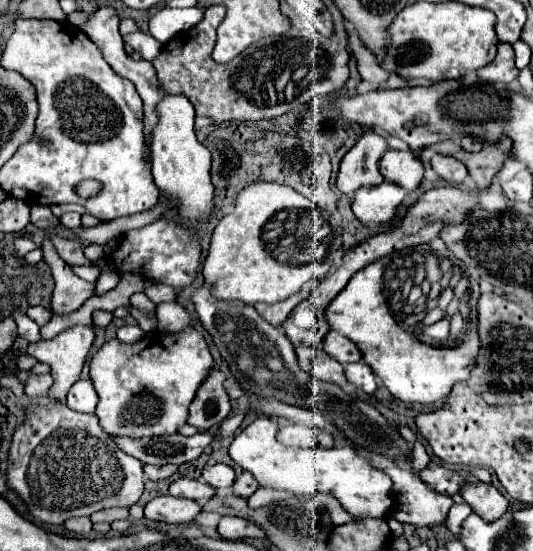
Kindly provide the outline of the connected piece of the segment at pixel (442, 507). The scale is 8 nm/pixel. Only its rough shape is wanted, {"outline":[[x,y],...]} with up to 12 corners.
{"outline":[[383,455],[373,467],[393,479],[390,517],[415,527],[445,523],[453,501]]}

